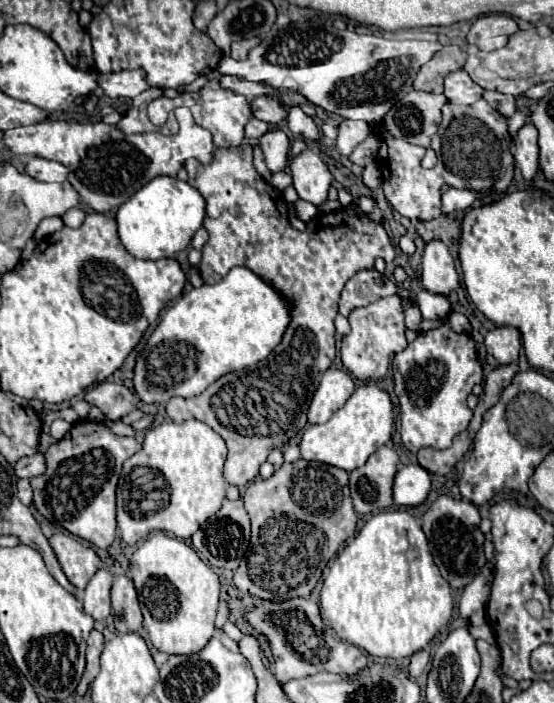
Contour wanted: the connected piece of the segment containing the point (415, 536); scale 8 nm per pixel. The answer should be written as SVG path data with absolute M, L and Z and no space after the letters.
M405 509L379 511L359 531L359 535L337 555L321 593L321 611L339 639L345 639L373 657L403 659L425 649L435 633L449 621L453 613L453 595L449 583L439 575L427 549L427 539Z

